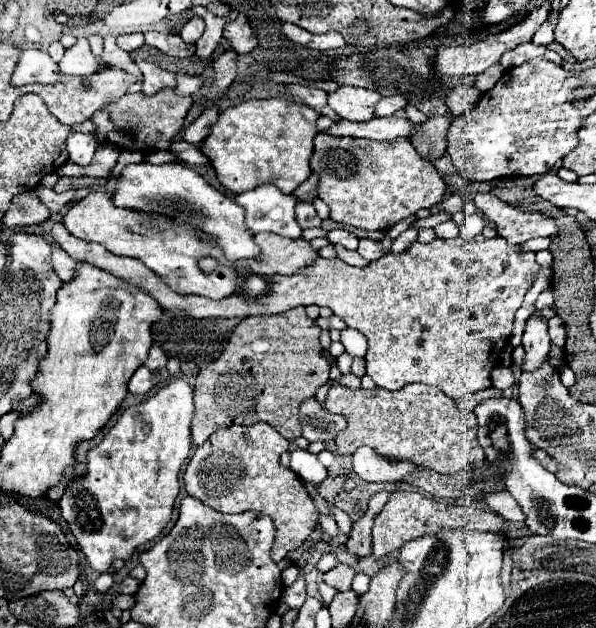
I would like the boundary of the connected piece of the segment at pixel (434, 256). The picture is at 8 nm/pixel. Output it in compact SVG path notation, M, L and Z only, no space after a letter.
M53 224L51 228L53 240L73 254L73 258L91 262L93 266L107 270L109 274L115 274L121 280L133 282L141 290L145 290L149 296L153 296L163 308L185 312L195 318L245 318L253 314L263 312L285 312L295 306L329 306L335 316L343 318L349 328L361 330L367 340L367 374L371 380L387 390L399 390L405 384L421 382L427 386L437 386L443 390L449 398L465 398L475 394L477 390L485 390L491 386L489 372L493 366L501 362L501 352L507 346L507 340L511 336L515 312L523 304L525 292L533 284L539 264L535 262L535 252L519 252L519 246L511 246L505 242L505 238L483 238L475 236L471 240L453 238L443 240L435 238L429 244L415 242L411 248L407 248L401 254L385 254L383 258L371 262L365 268L349 266L339 258L321 258L317 256L311 266L303 266L301 272L289 274L289 276L271 276L271 292L269 296L257 300L257 302L245 302L239 294L227 296L223 300L207 300L203 296L179 296L175 294L161 276L153 274L145 264L141 264L135 258L123 258L115 256L105 250L105 246L97 242L85 242L79 238L73 238L63 224Z

